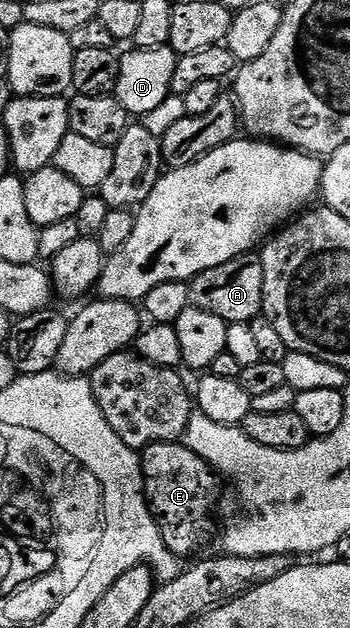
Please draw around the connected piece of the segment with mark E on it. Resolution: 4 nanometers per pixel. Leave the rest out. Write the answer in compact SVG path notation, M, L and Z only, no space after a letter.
M158 442L143 449L140 456L140 475L144 486L144 499L148 501L148 509L152 511L162 542L166 542L166 546L177 558L192 555L195 557L195 552L207 542L208 535L212 532L212 520L208 515L220 500L221 477L183 442Z

